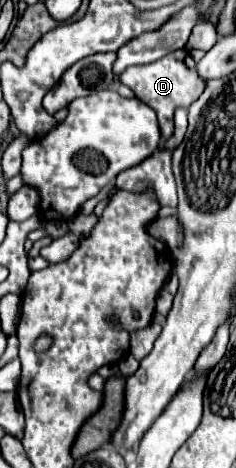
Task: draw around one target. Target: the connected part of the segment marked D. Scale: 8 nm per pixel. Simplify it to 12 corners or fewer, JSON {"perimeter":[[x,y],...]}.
{"perimeter":[[185,49],[127,67],[121,83],[157,113],[163,139],[173,113],[205,89]]}

